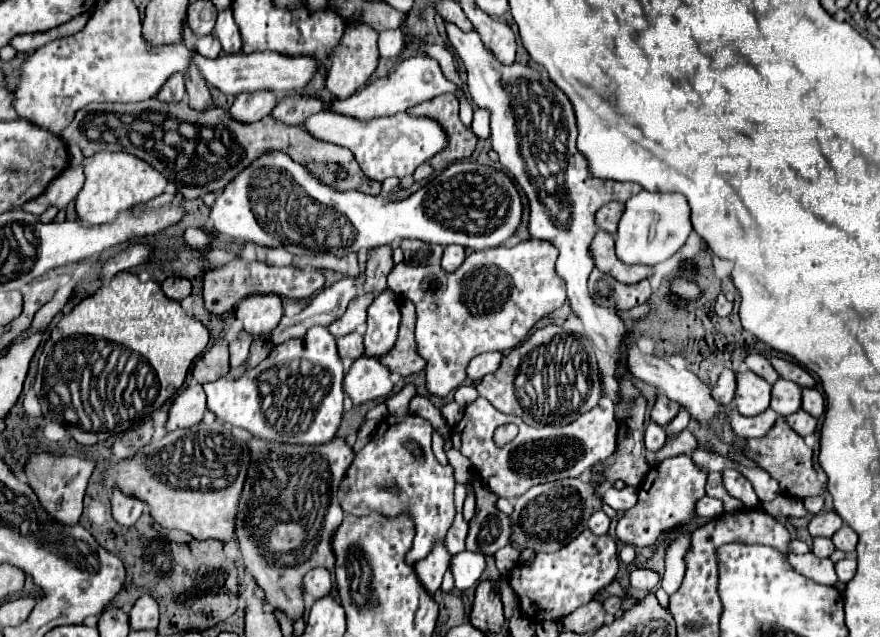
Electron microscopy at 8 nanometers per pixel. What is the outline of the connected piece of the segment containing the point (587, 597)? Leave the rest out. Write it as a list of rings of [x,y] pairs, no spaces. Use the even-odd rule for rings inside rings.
[[[588,527],[578,535],[578,539],[570,541],[556,553],[538,553],[532,563],[518,563],[514,571],[510,571],[510,587],[518,595],[520,611],[536,621],[560,621],[570,615],[580,605],[586,605],[594,599],[594,595],[610,585],[618,573],[616,559],[616,539],[610,535],[594,535]]]

